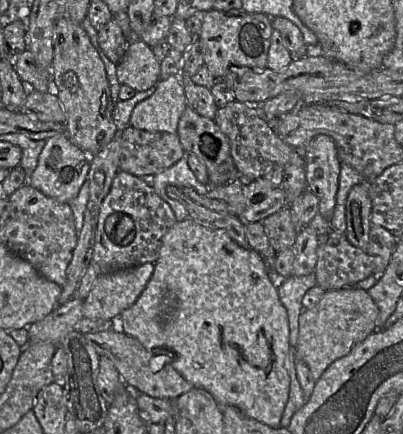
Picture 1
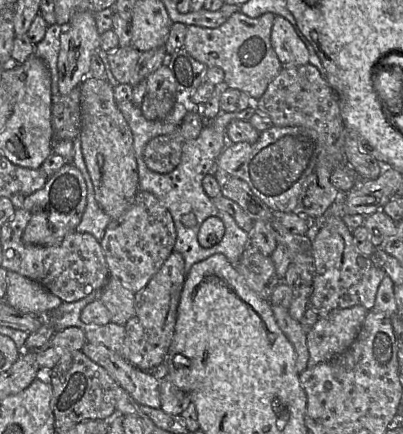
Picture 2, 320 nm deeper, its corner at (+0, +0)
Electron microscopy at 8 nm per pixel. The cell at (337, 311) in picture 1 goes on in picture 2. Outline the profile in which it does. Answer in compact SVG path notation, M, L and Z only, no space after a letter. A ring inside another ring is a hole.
M356 305L345 309L335 309L325 317L320 317L314 326L307 330L309 350L307 368L313 368L344 353L355 341L367 313L368 310L365 307Z

